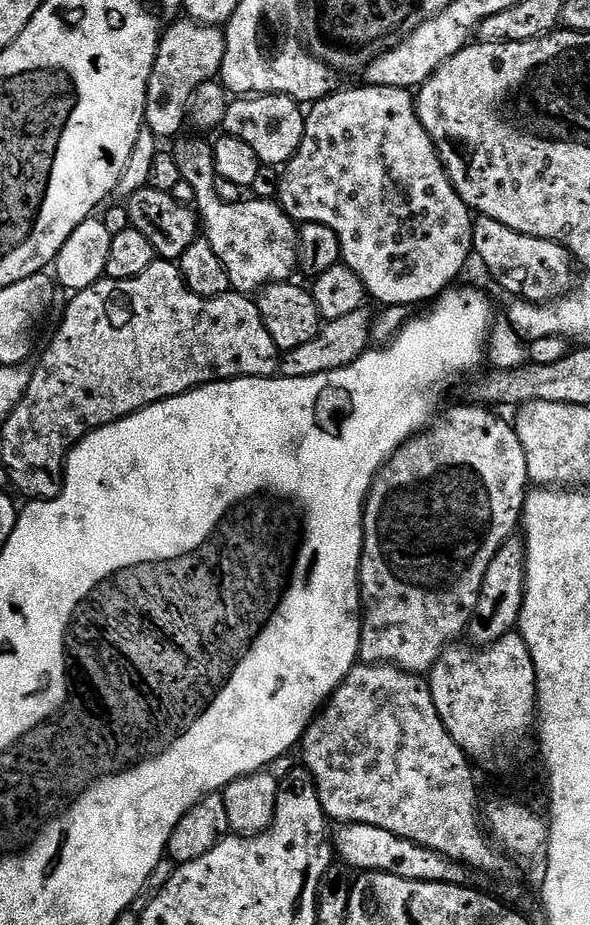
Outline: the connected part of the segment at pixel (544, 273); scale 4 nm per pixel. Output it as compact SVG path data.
M477 215L473 219L470 229L470 248L474 256L484 263L485 270L509 292L509 297L527 300L530 304L546 304L559 300L561 296L567 296L574 287L574 279L572 280L574 257L567 248L552 240L522 234L489 216Z

